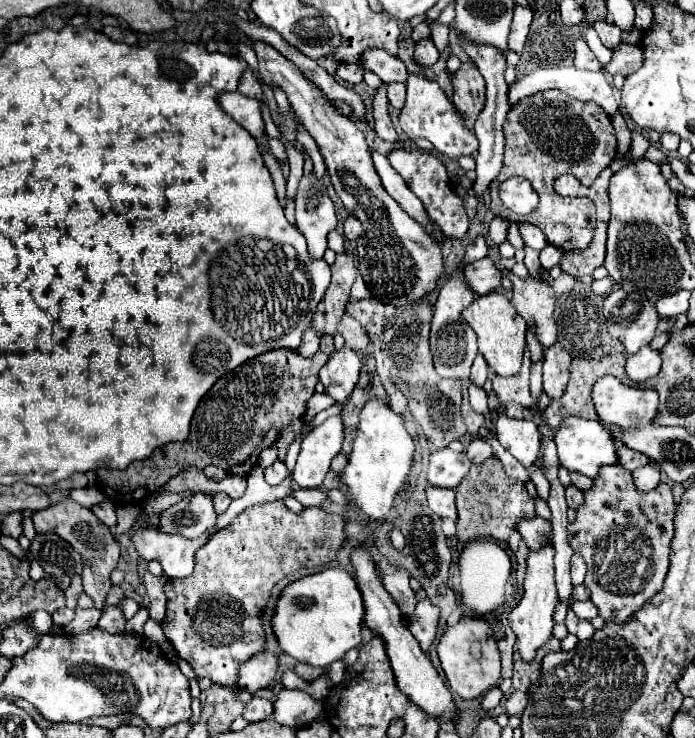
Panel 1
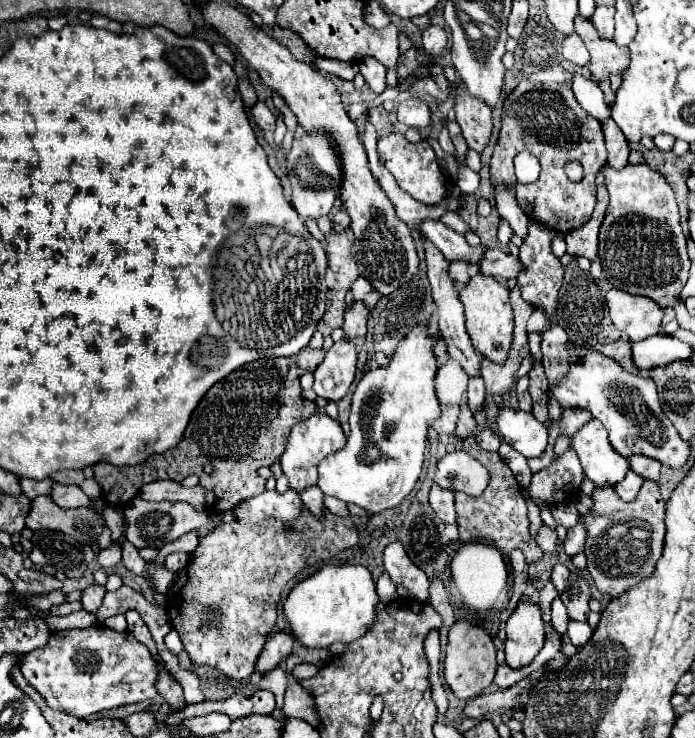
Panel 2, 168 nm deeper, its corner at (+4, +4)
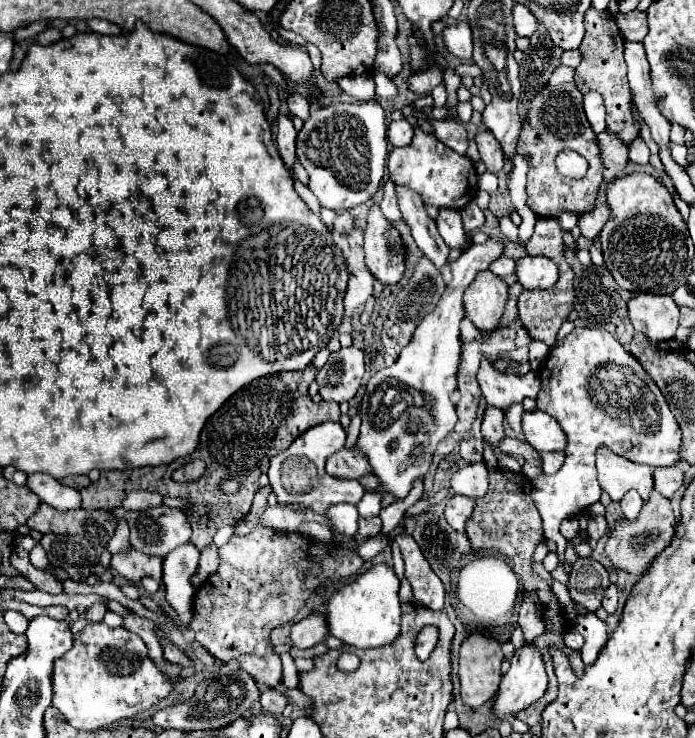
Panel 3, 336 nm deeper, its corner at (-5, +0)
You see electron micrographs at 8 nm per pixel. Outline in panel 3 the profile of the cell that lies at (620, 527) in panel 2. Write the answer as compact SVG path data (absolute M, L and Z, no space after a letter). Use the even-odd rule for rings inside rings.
M653 491L651 499L643 505L637 521L623 519L621 523L615 525L615 529L611 531L611 537L605 545L605 551L607 551L607 557L611 559L613 567L625 569L629 573L645 573L645 569L651 565L651 561L671 543L673 535L675 535L675 515L673 515L671 503L669 503L669 499L665 499L657 491Z

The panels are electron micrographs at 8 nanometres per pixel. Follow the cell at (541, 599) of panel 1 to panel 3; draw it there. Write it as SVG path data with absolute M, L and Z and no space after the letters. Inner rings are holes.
M533 645L515 651L509 671L503 675L493 699L495 719L513 719L519 711L535 703L547 689L547 673L541 653Z

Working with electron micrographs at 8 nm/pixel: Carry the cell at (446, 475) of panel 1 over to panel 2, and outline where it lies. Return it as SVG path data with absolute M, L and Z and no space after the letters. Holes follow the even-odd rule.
M460 449L440 459L438 471L434 475L436 485L450 491L462 491L468 495L480 495L488 485L488 479L488 471L474 457Z

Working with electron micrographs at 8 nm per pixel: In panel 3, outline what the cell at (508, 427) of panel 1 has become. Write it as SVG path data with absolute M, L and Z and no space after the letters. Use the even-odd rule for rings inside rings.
M539 409L523 413L523 435L539 453L563 451L567 447L567 437L561 431L561 425Z

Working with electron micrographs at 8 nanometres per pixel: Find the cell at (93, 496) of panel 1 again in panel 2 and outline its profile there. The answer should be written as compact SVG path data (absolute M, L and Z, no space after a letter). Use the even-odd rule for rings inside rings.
M48 477L44 481L34 481L34 479L20 479L20 487L24 491L24 495L32 501L36 499L38 495L52 495L52 487L54 487L54 481Z

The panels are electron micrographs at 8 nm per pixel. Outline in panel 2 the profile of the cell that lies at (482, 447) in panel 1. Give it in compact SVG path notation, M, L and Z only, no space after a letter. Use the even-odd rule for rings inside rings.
M488 427L476 433L476 443L478 443L482 449L486 449L486 451L498 451L498 447L500 447L498 437L496 437Z

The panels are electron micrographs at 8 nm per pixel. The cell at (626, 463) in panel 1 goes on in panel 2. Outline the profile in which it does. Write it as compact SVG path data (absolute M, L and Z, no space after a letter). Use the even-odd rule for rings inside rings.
M632 455L632 459L628 459L628 463L630 463L630 469L634 473L638 473L640 477L658 481L662 465L656 463L656 459L648 459L648 457L642 457L642 455Z

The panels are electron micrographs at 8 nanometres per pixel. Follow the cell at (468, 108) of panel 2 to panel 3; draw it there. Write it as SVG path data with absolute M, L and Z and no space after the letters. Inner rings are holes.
M483 131L475 137L475 143L479 147L479 155L481 155L481 161L485 163L487 171L491 173L499 173L505 165L505 155L501 151L501 145L497 143L497 139L493 137L491 131Z

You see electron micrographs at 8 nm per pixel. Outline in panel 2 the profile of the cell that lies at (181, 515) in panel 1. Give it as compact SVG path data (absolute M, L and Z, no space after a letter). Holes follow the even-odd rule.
M134 497L128 505L126 505L126 521L130 525L128 529L128 541L136 547L154 547L160 549L164 543L174 541L178 537L182 537L184 533L190 531L198 531L202 525L208 523L206 513L196 511L190 503L184 501L144 501L140 497Z

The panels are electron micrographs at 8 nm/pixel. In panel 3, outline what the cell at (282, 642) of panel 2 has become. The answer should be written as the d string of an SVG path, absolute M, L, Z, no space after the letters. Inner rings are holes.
M315 613L297 621L291 627L291 645L299 649L307 649L325 641L327 635L329 635L329 627L325 623L325 613Z

